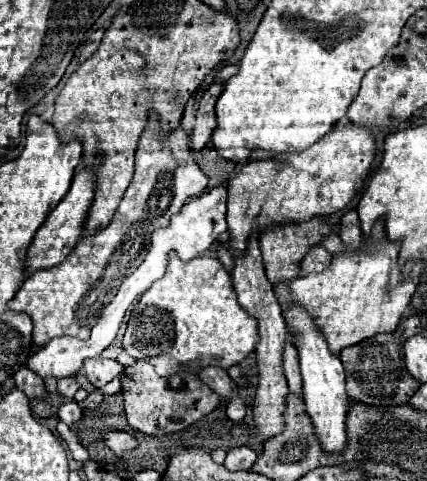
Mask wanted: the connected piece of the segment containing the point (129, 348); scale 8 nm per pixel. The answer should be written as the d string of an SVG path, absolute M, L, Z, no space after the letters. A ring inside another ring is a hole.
M169 254L167 272L161 280L141 296L139 304L133 308L127 332L123 336L123 350L135 360L147 360L155 366L159 376L173 376L177 372L201 372L207 366L219 366L223 370L243 362L257 346L257 322L241 310L237 296L233 294L233 284L223 264L211 256L197 256L189 262Z

